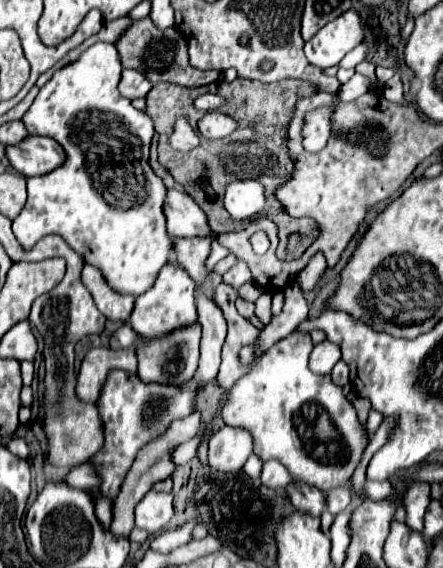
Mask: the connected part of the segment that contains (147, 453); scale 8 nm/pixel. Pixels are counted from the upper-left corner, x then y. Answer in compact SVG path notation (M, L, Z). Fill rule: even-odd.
M195 411L191 417L185 417L185 419L179 419L179 421L171 423L171 427L167 429L165 435L157 437L145 449L141 449L141 453L137 455L135 463L131 465L131 469L127 473L127 481L123 483L123 489L119 493L119 501L115 501L115 507L113 507L113 521L111 521L109 529L115 537L129 537L129 533L133 529L133 509L135 509L135 505L153 487L153 483L157 483L159 479L167 479L175 471L173 451L177 449L179 443L185 443L187 439L195 437L199 431L201 431L201 414L199 411Z

